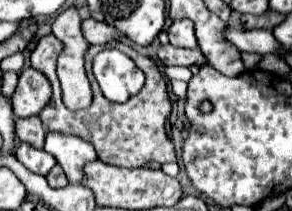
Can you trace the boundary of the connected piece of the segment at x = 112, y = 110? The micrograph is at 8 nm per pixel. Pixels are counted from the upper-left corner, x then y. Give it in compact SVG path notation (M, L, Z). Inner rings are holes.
M53 34L43 36L43 38L37 40L37 46L33 48L33 52L29 56L29 62L31 62L31 66L35 70L43 72L49 78L52 87L51 100L39 114L41 120L43 120L43 126L49 132L81 136L83 140L93 144L93 148L97 152L97 158L107 162L107 164L115 164L115 166L123 166L123 168L145 168L149 162L159 162L159 164L175 162L175 150L173 150L173 144L167 138L167 130L165 130L165 122L171 116L171 100L169 100L165 76L159 72L157 62L153 62L147 56L141 56L139 52L129 48L127 44L115 42L113 46L117 50L121 50L123 54L127 54L129 58L133 58L137 68L145 72L145 86L143 86L143 90L139 94L131 96L125 104L109 102L101 94L101 90L97 88L97 80L95 80L95 76L91 72L93 58L95 58L95 54L101 52L101 46L91 46L87 56L85 56L85 70L87 70L87 76L89 76L91 86L93 86L93 104L89 108L85 108L85 110L71 112L61 102L61 88L59 88L59 80L57 80L57 74L55 74L57 56L59 56L63 44Z

